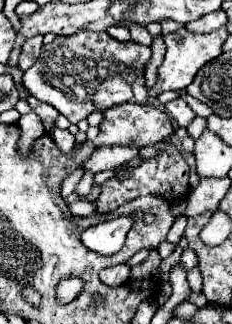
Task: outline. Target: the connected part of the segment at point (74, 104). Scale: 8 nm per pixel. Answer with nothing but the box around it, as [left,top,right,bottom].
[23,30,149,124]

